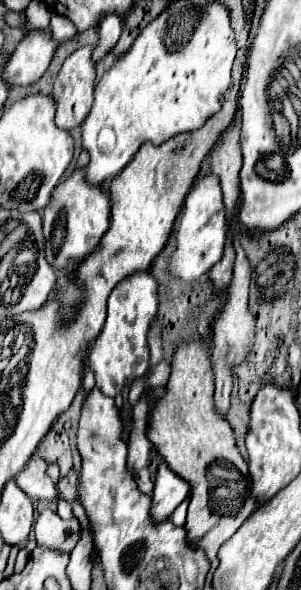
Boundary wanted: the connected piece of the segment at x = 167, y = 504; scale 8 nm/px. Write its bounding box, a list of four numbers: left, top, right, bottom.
[150,459,190,521]

